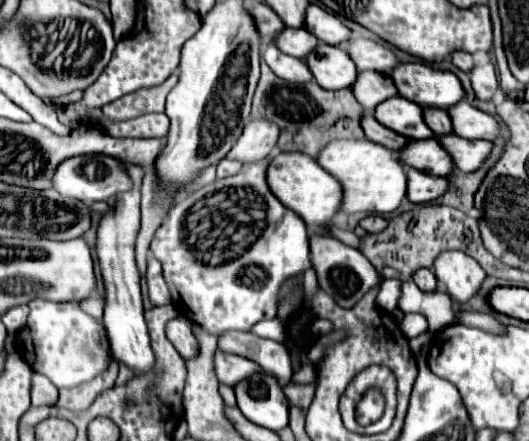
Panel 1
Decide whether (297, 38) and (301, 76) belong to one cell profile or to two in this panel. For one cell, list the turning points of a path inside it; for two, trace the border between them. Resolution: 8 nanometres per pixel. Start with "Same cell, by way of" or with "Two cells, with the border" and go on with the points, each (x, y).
Two cells, with the border (270, 41), (279, 50), (282, 50), (282, 53), (297, 57), (299, 60), (304, 60)

